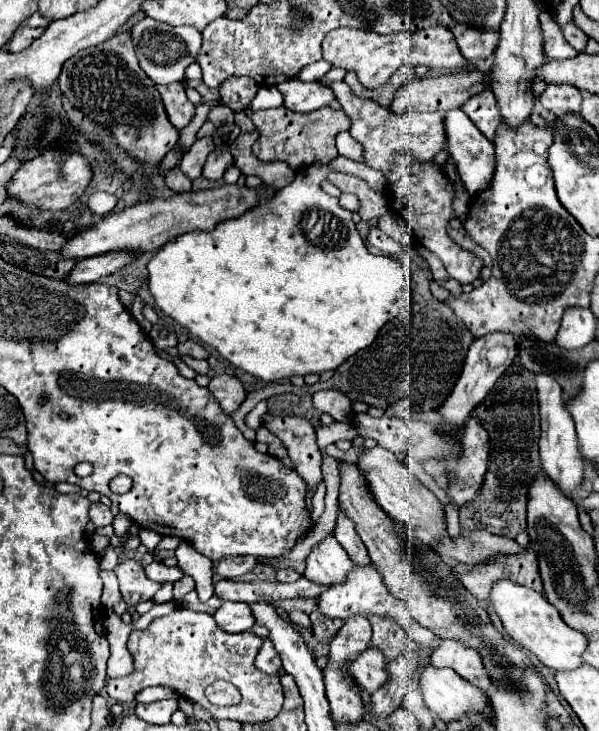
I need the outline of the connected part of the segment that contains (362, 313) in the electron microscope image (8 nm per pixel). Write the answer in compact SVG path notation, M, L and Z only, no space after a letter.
M338 156L329 166L315 166L315 168L307 168L307 172L297 172L295 180L285 186L283 190L277 192L275 198L263 200L259 202L255 208L247 210L243 216L239 218L231 218L231 220L223 220L215 226L215 230L211 232L203 232L203 230L193 230L187 234L181 234L179 238L167 242L149 262L149 290L157 302L157 306L171 316L173 320L177 320L181 326L185 326L191 334L195 334L201 342L213 346L225 360L229 360L231 364L235 364L237 368L267 380L267 382L275 382L275 380L283 380L283 378L291 378L291 376L305 376L305 374L323 374L327 370L337 370L347 358L351 358L353 354L357 354L359 350L367 348L379 334L379 330L385 326L385 322L389 322L391 318L395 318L403 306L411 306L408 303L411 300L411 273L407 268L389 256L373 256L369 254L369 250L365 248L355 222L351 222L349 212L345 208L341 208L335 198L327 196L321 190L321 182L325 180L329 170L339 170L344 173L349 173L365 180L371 188L377 191L384 192L387 190L387 179L380 171L374 170L365 164L351 162L349 158Z

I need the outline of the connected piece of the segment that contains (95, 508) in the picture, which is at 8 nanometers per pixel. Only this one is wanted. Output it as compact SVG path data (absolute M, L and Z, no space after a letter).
M101 502L91 504L89 518L91 518L91 522L93 522L97 528L99 528L99 526L109 526L109 524L113 522L113 514L111 514L111 510L109 510L105 504L101 504Z

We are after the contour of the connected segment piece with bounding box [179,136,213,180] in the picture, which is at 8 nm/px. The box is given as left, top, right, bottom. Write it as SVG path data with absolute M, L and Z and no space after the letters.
M211 136L195 140L195 146L191 146L189 152L185 152L183 158L181 158L181 164L179 164L181 172L185 176L189 176L191 180L199 178L201 170L203 170L203 164L205 164L211 150L213 150L213 138Z

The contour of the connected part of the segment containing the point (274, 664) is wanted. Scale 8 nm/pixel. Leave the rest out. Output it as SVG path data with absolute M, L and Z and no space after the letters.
M269 638L263 642L263 648L255 658L255 666L267 674L277 674L277 670L281 668L281 656Z

